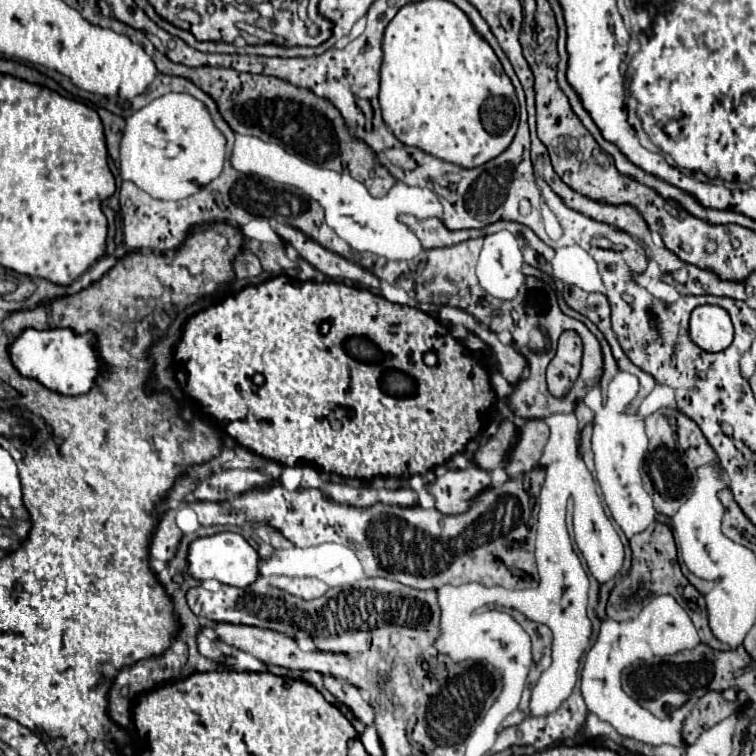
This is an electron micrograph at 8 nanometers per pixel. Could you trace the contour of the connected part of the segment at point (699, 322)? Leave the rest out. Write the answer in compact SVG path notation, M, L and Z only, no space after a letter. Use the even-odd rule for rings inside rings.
M702 305L692 311L690 339L708 353L724 351L734 339L734 329L728 313L716 305Z

